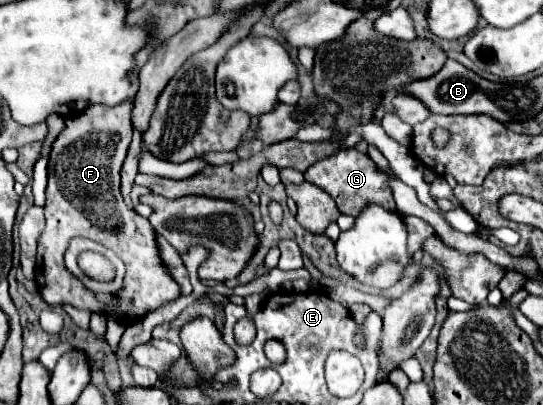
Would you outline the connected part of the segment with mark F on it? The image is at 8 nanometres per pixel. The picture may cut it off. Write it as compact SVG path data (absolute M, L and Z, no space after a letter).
M123 102L121 106L91 106L85 108L83 114L75 118L65 118L65 130L59 134L59 138L51 146L51 156L49 156L49 184L47 184L47 206L45 206L45 230L37 238L37 272L35 280L39 284L39 294L47 300L51 306L59 306L63 302L79 308L79 310L89 310L89 312L107 312L103 304L97 302L95 294L91 290L85 290L81 282L65 268L63 264L63 254L67 250L67 242L73 236L85 236L93 242L99 242L107 248L111 248L127 266L125 274L125 284L121 294L115 296L115 306L113 312L117 316L125 318L141 318L147 312L179 298L179 286L177 282L169 276L167 268L163 266L155 242L155 232L151 230L149 220L139 216L133 208L129 208L119 192L119 170L125 160L129 142L131 142L131 106L129 102Z

